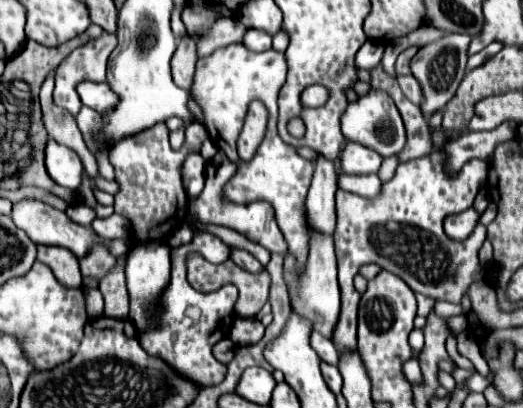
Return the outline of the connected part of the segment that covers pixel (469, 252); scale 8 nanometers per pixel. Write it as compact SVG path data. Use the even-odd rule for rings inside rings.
M434 151L430 155L410 159L406 163L400 163L394 177L386 183L382 183L382 191L372 197L360 197L348 191L338 189L336 191L336 229L334 229L334 245L336 245L336 257L338 257L338 283L340 283L340 295L342 295L342 307L340 317L336 323L336 329L332 333L332 341L338 351L354 351L356 349L356 313L358 313L358 301L360 293L354 289L354 275L364 263L376 263L382 269L390 269L394 275L398 275L414 293L422 293L426 297L432 297L436 301L450 301L460 303L462 295L468 291L468 287L474 281L484 279L486 271L480 267L478 251L486 239L486 227L482 223L476 225L474 233L470 233L466 239L456 241L450 239L444 229L442 221L446 215L460 213L468 207L472 207L476 193L480 191L484 179L486 179L486 161L482 159L470 159L464 163L464 167L456 175L448 175L444 171L444 157L440 151Z

